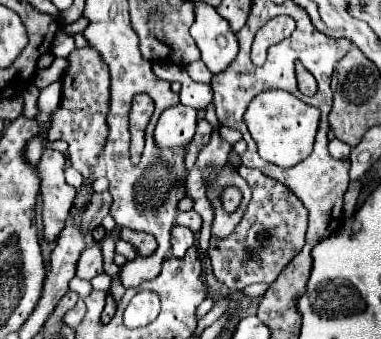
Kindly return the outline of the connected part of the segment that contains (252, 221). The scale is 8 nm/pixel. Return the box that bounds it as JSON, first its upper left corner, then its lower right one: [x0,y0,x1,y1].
[209,166,307,290]

